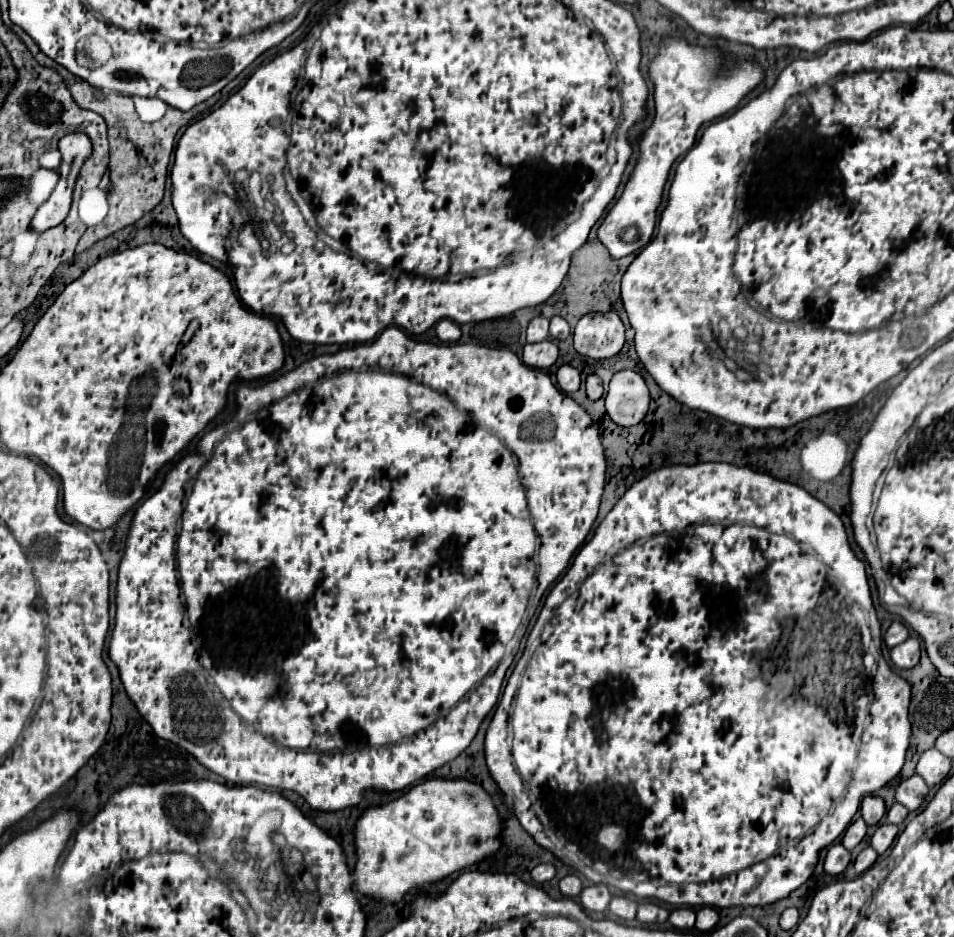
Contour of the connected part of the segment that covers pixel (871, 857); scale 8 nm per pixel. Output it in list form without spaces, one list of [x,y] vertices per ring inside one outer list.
[[[864,848],[860,854],[858,854],[858,858],[856,858],[856,862],[854,862],[854,868],[856,868],[856,874],[862,874],[862,872],[866,872],[874,862],[876,862],[876,858],[878,858],[878,854],[874,852],[874,848]]]

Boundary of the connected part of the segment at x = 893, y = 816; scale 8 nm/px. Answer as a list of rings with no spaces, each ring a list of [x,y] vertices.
[[[894,802],[894,806],[886,814],[888,822],[892,822],[892,824],[902,824],[906,820],[906,816],[908,816],[908,810],[902,804],[898,804],[898,802]]]

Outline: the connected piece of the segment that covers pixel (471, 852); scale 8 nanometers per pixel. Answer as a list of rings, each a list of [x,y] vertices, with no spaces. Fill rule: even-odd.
[[[426,780],[404,796],[380,808],[370,808],[356,824],[356,886],[362,894],[382,902],[400,902],[412,888],[428,888],[448,874],[484,860],[500,848],[500,814],[484,788],[470,780]]]

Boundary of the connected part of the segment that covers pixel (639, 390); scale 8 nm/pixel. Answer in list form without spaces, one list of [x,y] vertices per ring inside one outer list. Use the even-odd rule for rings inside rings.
[[[622,370],[612,376],[604,402],[612,422],[622,428],[630,428],[644,420],[650,404],[650,392],[638,372]]]

